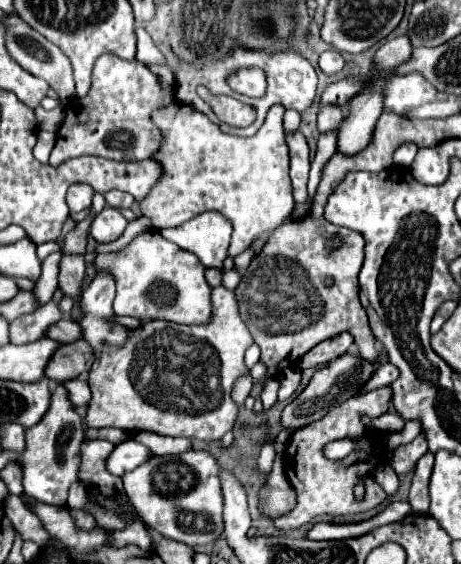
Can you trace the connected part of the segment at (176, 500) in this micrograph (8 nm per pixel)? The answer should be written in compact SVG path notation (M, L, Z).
M192 449L186 453L176 455L164 455L164 457L150 457L144 461L138 469L126 473L122 477L124 491L134 505L134 509L140 513L140 517L154 527L158 533L162 533L168 539L182 541L190 547L196 545L208 545L222 533L222 483L220 483L220 465L216 457L206 449Z

